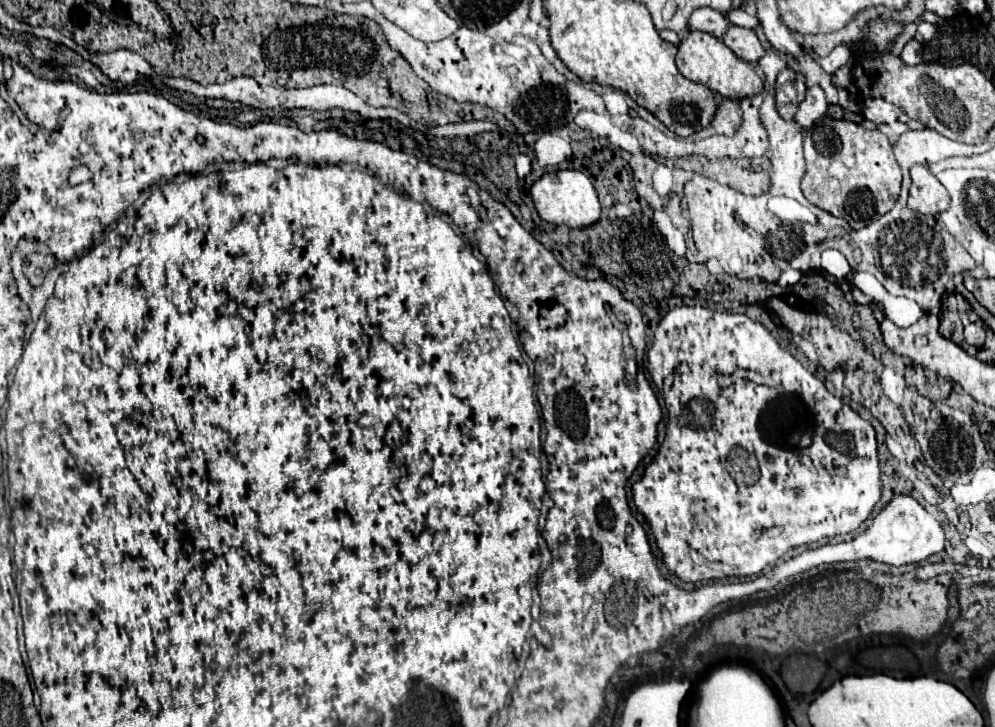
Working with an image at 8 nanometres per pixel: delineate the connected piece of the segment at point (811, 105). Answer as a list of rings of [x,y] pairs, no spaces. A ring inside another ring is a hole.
[[[812,86],[812,88],[808,88],[804,102],[800,102],[794,120],[802,128],[810,128],[820,116],[826,114],[826,110],[828,110],[828,102],[826,102],[824,90],[820,86]]]

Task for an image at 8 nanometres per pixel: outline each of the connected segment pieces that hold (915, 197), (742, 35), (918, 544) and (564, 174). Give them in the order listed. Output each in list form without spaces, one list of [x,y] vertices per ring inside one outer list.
[[[926,166],[910,168],[912,186],[908,196],[908,208],[918,214],[940,214],[950,206],[950,196],[940,180]]]
[[[730,26],[722,40],[738,58],[744,58],[746,62],[758,62],[764,56],[764,48],[754,30]]]
[[[898,494],[880,510],[880,514],[872,520],[872,524],[854,540],[838,542],[838,544],[824,544],[822,548],[806,550],[802,556],[806,556],[806,570],[826,564],[826,562],[866,560],[866,558],[892,564],[892,566],[904,566],[904,564],[918,564],[926,560],[928,556],[940,552],[942,548],[944,548],[944,530],[938,524],[938,520],[932,514],[928,514],[912,496]]]
[[[558,170],[538,178],[530,188],[534,206],[542,220],[550,224],[566,224],[570,228],[584,228],[600,218],[600,202],[590,178],[580,170]]]

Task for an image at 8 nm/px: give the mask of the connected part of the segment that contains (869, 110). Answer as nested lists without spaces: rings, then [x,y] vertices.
[[[866,98],[864,100],[864,118],[876,122],[876,124],[894,124],[902,110],[882,98]]]

